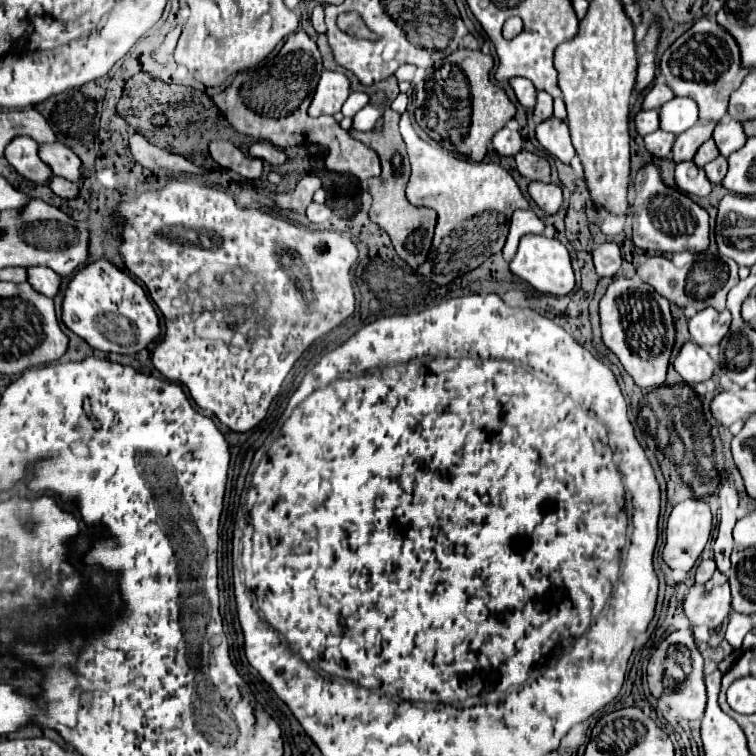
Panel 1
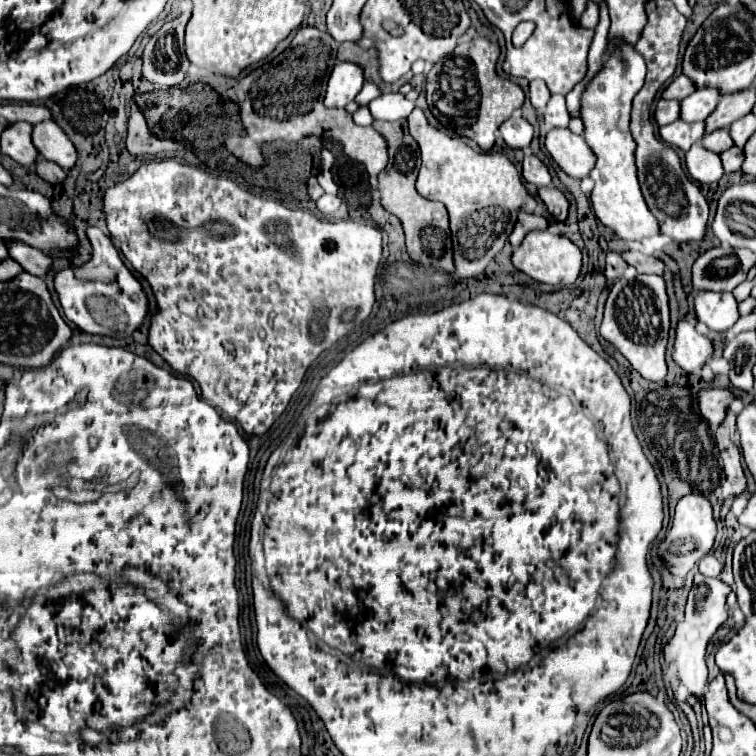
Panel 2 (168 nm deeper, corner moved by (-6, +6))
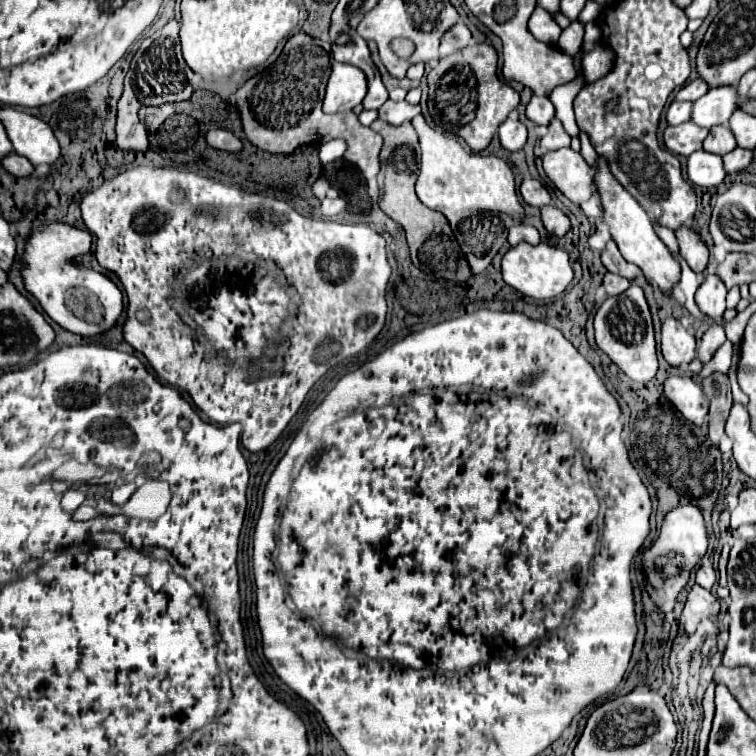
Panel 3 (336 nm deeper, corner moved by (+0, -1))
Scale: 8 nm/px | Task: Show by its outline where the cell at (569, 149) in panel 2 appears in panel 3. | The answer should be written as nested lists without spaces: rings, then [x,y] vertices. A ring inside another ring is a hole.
[[[572,147],[548,151],[542,157],[548,179],[574,203],[588,201],[592,193],[592,167]]]

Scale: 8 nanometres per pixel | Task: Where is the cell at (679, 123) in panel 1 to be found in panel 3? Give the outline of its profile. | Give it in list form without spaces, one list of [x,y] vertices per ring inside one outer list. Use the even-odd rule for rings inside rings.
[[[716,87],[694,101],[690,121],[710,129],[714,125],[726,123],[730,115],[736,111],[736,107],[738,107],[736,87]]]

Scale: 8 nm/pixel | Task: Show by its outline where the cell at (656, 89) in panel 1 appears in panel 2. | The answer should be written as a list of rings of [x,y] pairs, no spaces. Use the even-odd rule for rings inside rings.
[[[680,74],[668,84],[662,98],[666,98],[666,100],[682,100],[684,96],[690,96],[694,90],[696,90],[696,86],[692,84],[692,80],[688,80],[688,76]]]

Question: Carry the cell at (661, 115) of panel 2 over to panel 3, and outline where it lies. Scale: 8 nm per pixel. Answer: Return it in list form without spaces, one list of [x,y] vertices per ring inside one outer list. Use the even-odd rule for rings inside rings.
[[[672,101],[666,109],[666,123],[668,125],[680,125],[680,123],[686,123],[690,121],[690,107],[692,103],[690,101]]]

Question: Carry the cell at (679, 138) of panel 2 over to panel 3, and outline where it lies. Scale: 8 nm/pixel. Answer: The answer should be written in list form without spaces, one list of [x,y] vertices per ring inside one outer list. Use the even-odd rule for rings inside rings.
[[[682,123],[678,127],[666,127],[664,131],[664,145],[674,155],[692,155],[694,151],[702,149],[702,141],[706,139],[708,129],[702,129],[694,123]]]

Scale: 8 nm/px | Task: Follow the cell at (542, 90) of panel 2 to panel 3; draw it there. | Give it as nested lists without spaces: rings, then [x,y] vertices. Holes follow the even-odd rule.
[[[534,95],[526,107],[526,117],[536,125],[548,125],[550,119],[554,117],[554,105],[550,103],[548,97]]]

